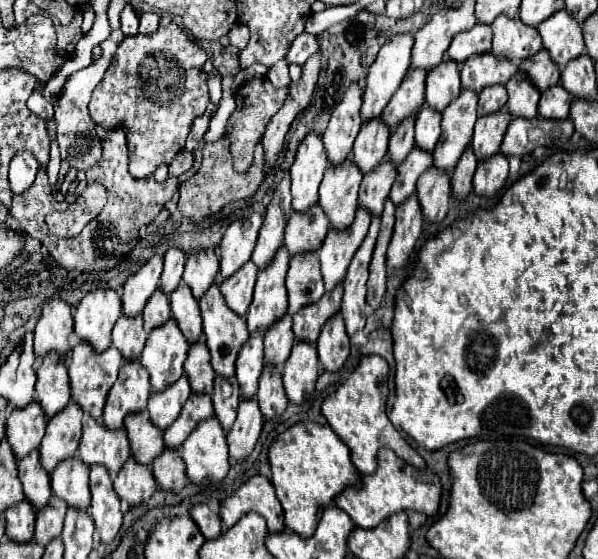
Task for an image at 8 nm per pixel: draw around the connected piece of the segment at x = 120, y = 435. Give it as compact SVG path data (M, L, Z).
M93 417L83 425L83 435L79 441L79 459L85 465L105 465L109 475L115 479L125 457L131 455L129 439L125 427L109 429L97 423Z

